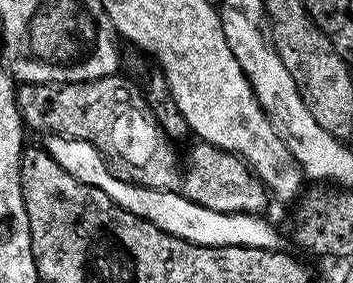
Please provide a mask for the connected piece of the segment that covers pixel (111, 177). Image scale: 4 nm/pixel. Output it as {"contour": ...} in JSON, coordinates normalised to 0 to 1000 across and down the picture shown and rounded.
{"contour":[[[144,473],[127,505],[127,527],[195,622],[229,636],[229,650],[252,650],[263,664],[286,664],[309,707],[320,707],[343,735],[377,749],[377,763],[399,763],[422,777],[445,806],[479,820],[527,855],[561,869],[703,869],[742,883],[793,880],[790,827],[754,784],[754,767],[717,756],[629,756],[592,735],[538,714],[504,668],[436,671],[422,657],[391,657],[326,611],[300,558],[258,502],[181,488],[173,473]]]}

